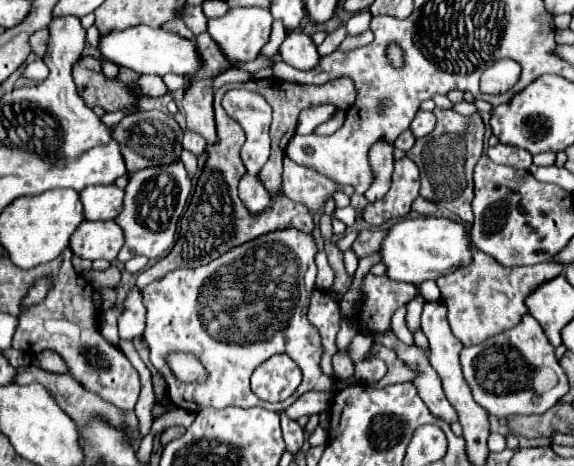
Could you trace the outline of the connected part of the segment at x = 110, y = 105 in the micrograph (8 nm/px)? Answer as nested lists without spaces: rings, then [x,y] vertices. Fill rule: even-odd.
[[[81,57],[73,67],[73,80],[77,85],[79,97],[87,107],[103,107],[107,113],[131,111],[137,105],[137,97],[129,87],[113,77],[107,79],[101,71],[101,63],[95,57]]]

